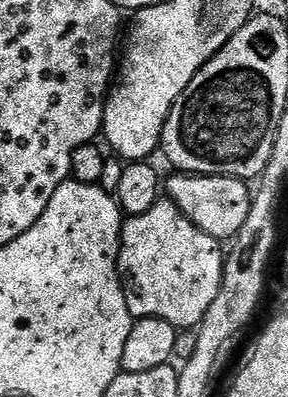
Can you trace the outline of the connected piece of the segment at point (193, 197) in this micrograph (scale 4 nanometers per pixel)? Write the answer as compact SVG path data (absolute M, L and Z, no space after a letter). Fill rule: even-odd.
M178 171L170 175L172 177L165 181L166 196L185 215L185 219L193 223L193 227L205 231L205 235L220 243L230 242L241 231L241 227L245 227L253 189L247 186L250 184L244 178Z

